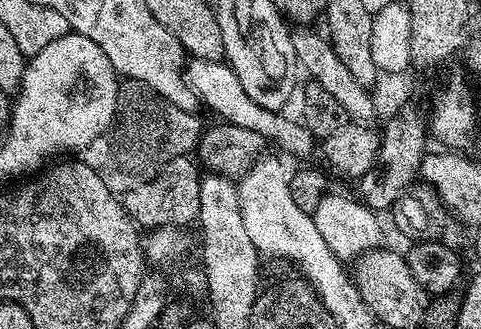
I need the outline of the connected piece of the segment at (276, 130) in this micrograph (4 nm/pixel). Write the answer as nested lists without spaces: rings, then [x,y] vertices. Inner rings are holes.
[[[194,58],[185,65],[185,80],[190,89],[197,95],[197,99],[206,104],[214,113],[218,114],[225,123],[242,126],[243,129],[253,130],[269,143],[278,144],[284,151],[298,157],[308,157],[314,146],[313,137],[301,121],[290,119],[281,111],[266,109],[256,104],[246,94],[242,83],[227,63],[216,60]]]

